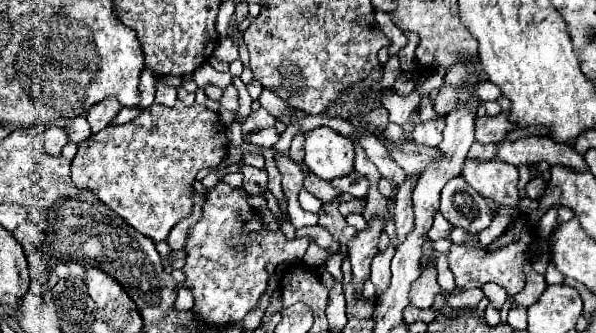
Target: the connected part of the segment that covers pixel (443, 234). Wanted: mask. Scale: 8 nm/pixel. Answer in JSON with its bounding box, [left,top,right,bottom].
[429,210,453,241]

